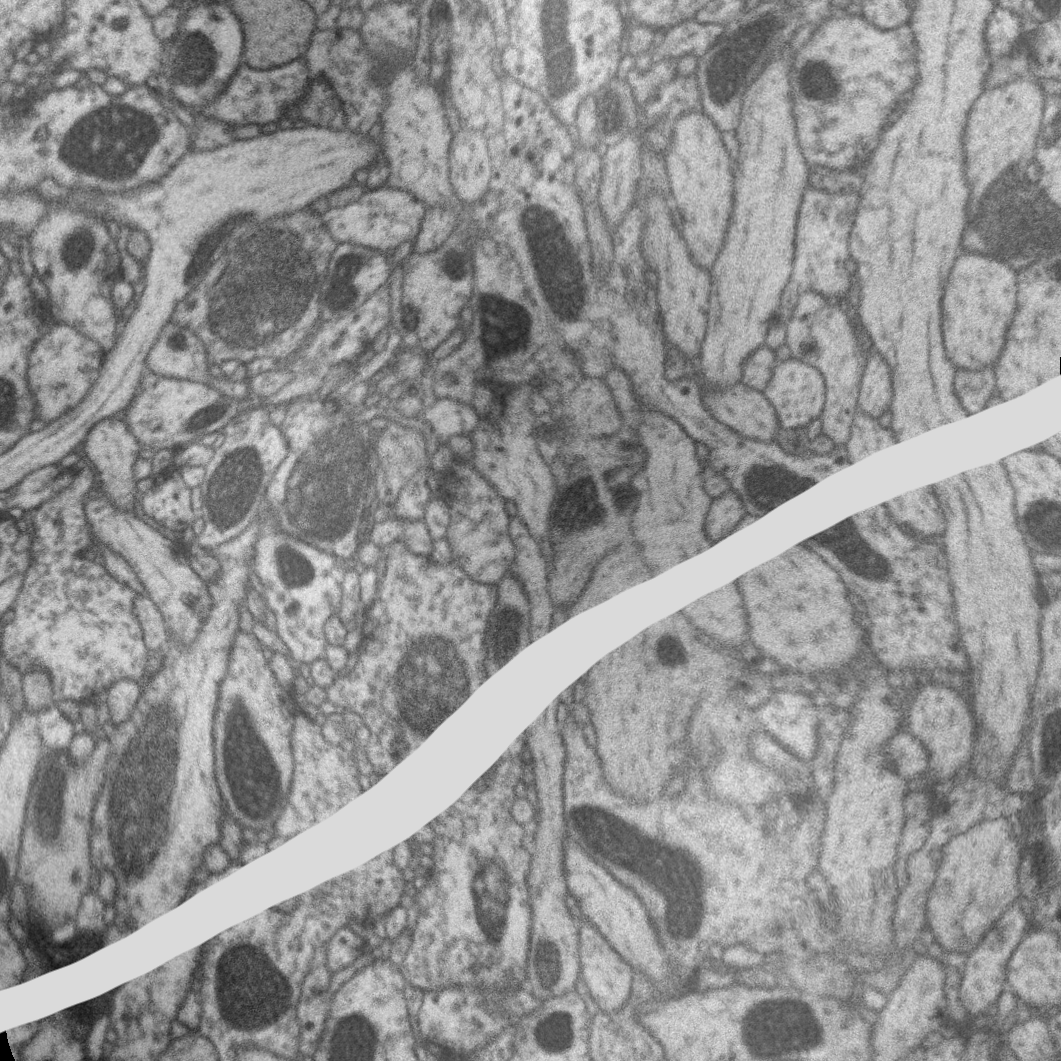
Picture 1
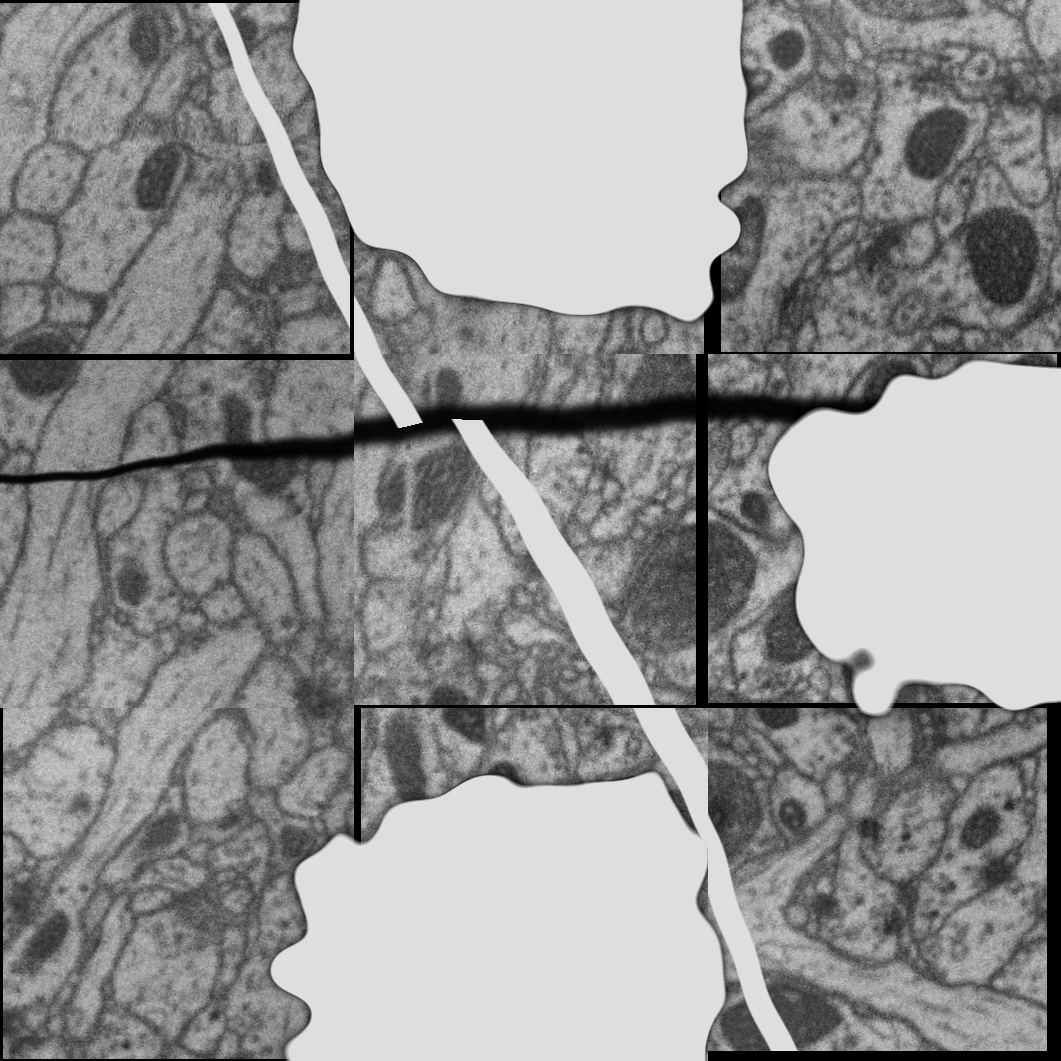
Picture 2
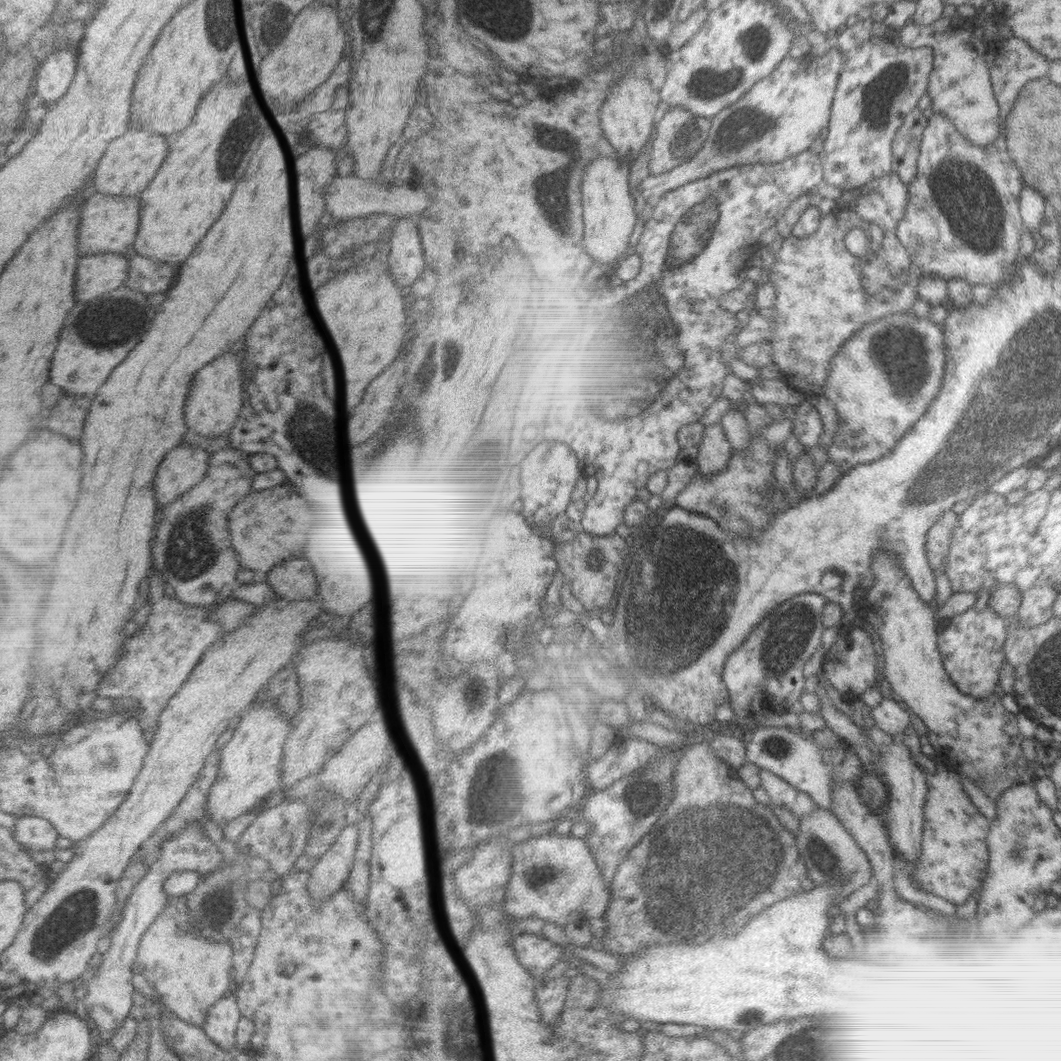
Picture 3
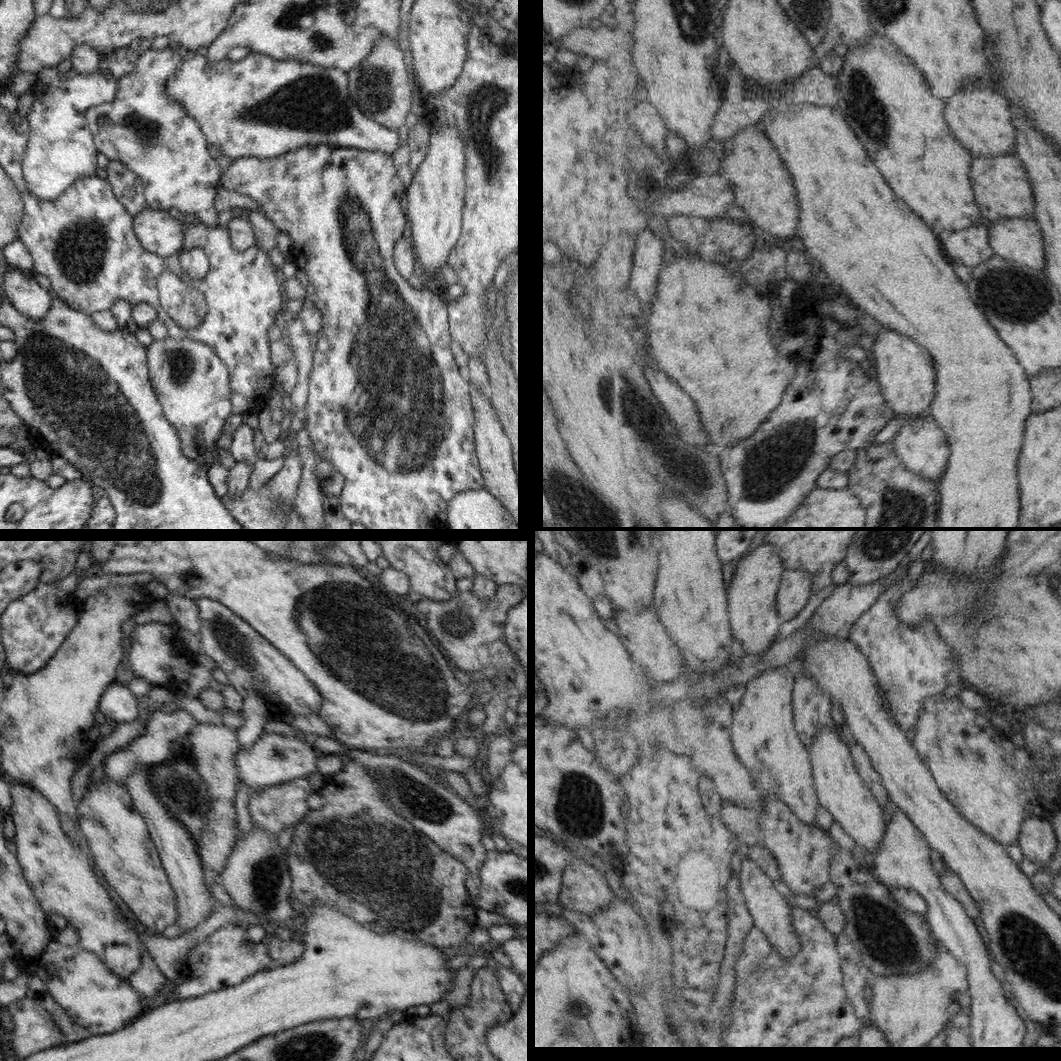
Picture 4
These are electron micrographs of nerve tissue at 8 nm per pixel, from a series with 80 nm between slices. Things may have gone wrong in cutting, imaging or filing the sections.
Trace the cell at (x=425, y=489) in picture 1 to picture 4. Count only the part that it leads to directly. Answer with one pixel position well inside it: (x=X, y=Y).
(x=384, y=392)

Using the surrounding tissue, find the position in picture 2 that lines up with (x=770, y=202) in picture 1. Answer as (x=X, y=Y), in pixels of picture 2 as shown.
(x=157, y=718)

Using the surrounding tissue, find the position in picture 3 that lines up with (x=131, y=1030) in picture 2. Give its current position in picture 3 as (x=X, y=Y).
(x=153, y=1005)

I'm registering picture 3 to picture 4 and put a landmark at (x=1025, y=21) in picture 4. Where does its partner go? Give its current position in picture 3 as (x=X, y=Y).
(x=97, y=64)

